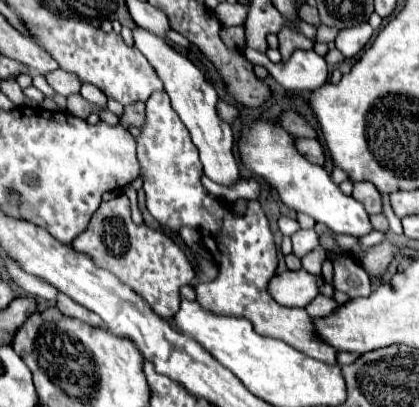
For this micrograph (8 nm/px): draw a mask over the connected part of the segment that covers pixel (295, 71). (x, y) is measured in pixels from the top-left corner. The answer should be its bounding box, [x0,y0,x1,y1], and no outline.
[244,47,329,91]

